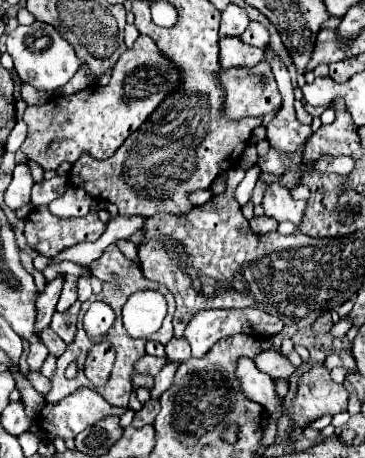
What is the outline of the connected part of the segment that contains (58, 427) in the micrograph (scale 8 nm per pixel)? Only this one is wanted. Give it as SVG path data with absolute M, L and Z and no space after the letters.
M81 388L67 398L63 398L55 406L45 406L37 416L37 424L43 430L49 430L53 436L75 438L89 424L105 418L105 416L121 416L123 408L113 408L99 398L95 390Z

